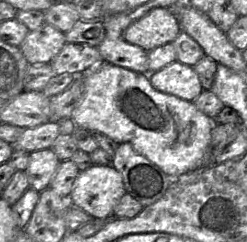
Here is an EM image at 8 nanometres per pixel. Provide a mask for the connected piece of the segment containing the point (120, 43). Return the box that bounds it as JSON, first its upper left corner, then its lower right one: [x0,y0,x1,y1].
[98,37,149,74]

